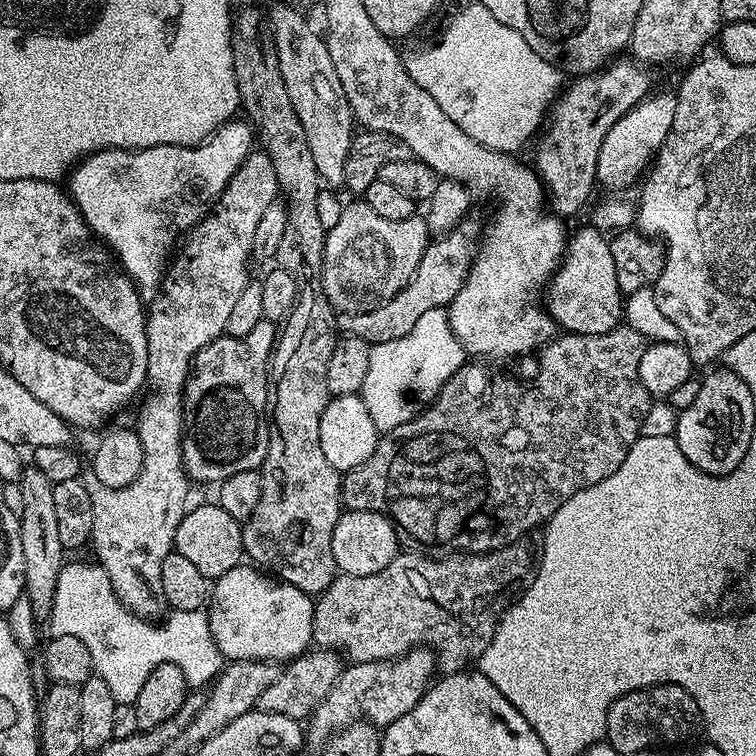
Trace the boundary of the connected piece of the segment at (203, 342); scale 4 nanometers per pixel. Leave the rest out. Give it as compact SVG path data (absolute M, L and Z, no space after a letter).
M262 150L252 151L244 159L242 166L238 166L238 170L224 187L220 199L213 204L212 211L179 245L155 293L156 301L150 304L146 312L147 383L150 388L152 384L152 397L145 402L144 409L140 412L138 435L143 450L140 472L136 475L136 480L130 482L125 488L102 486L94 475L89 475L86 480L90 502L94 506L94 526L90 548L96 551L95 559L100 567L106 570L114 594L134 615L141 616L144 620L155 621L165 615L162 562L166 554L173 552L178 522L182 522L182 518L190 507L190 501L188 501L190 481L184 471L182 453L184 386L188 383L188 373L192 370L192 361L196 359L197 354L206 346L210 346L210 342L225 335L226 317L231 313L242 290L250 283L248 264L250 265L252 260L254 234L258 231L258 222L261 221L262 214L266 214L266 210L277 203L276 196L278 197L279 192L280 183L274 174L274 162L270 162L270 158Z

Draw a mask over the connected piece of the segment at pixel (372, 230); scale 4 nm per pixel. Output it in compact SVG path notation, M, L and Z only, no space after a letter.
M363 202L348 204L340 212L336 225L329 227L324 234L324 257L318 277L319 287L324 289L326 298L332 303L337 313L368 312L380 304L385 304L398 290L402 290L410 282L410 278L418 270L418 262L422 262L422 254L430 243L427 219L423 215L414 214L402 222L390 222L390 218L381 218L375 210Z

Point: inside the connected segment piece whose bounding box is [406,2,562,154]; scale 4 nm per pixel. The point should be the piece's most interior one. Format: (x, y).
(482, 72)

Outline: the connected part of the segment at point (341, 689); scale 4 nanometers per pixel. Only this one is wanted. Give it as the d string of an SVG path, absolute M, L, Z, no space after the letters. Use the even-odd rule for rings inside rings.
M412 648L393 658L361 664L349 663L334 682L330 694L312 711L306 724L309 745L323 745L335 732L358 720L386 726L406 714L423 698L437 675L436 653L431 648ZM433 675L433 676L432 676Z

